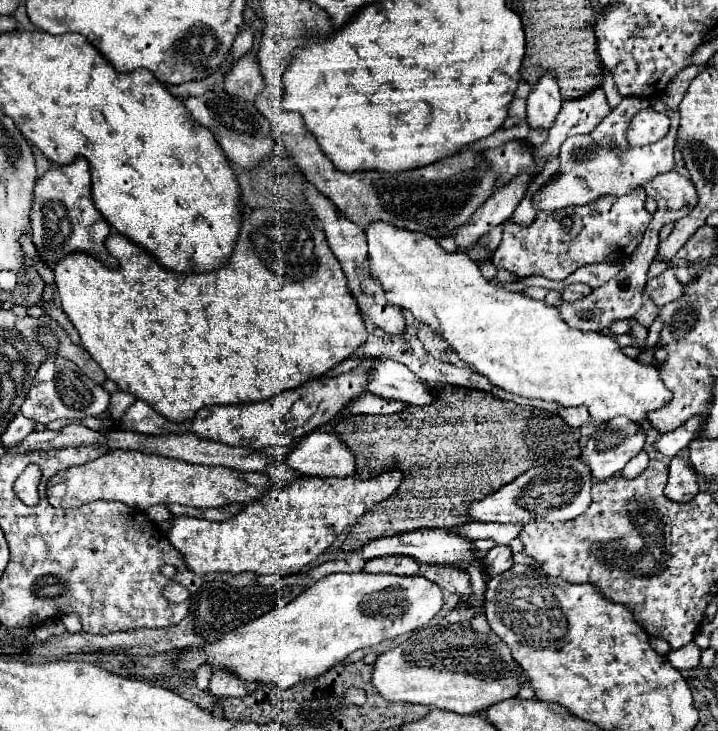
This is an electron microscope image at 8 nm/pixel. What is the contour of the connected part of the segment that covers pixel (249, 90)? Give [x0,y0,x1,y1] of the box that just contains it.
[224,53,264,103]

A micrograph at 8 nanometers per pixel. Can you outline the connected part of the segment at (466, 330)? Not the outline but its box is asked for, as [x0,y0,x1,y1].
[366,221,670,423]

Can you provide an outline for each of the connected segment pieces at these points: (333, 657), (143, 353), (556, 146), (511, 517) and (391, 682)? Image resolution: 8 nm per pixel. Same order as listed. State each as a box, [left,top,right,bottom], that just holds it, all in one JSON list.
[[176,573,442,689],[54,209,366,423],[532,89,610,171],[468,459,592,525],[372,621,524,715]]

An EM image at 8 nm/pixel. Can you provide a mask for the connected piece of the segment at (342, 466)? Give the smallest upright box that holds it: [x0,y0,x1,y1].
[286,431,356,477]

